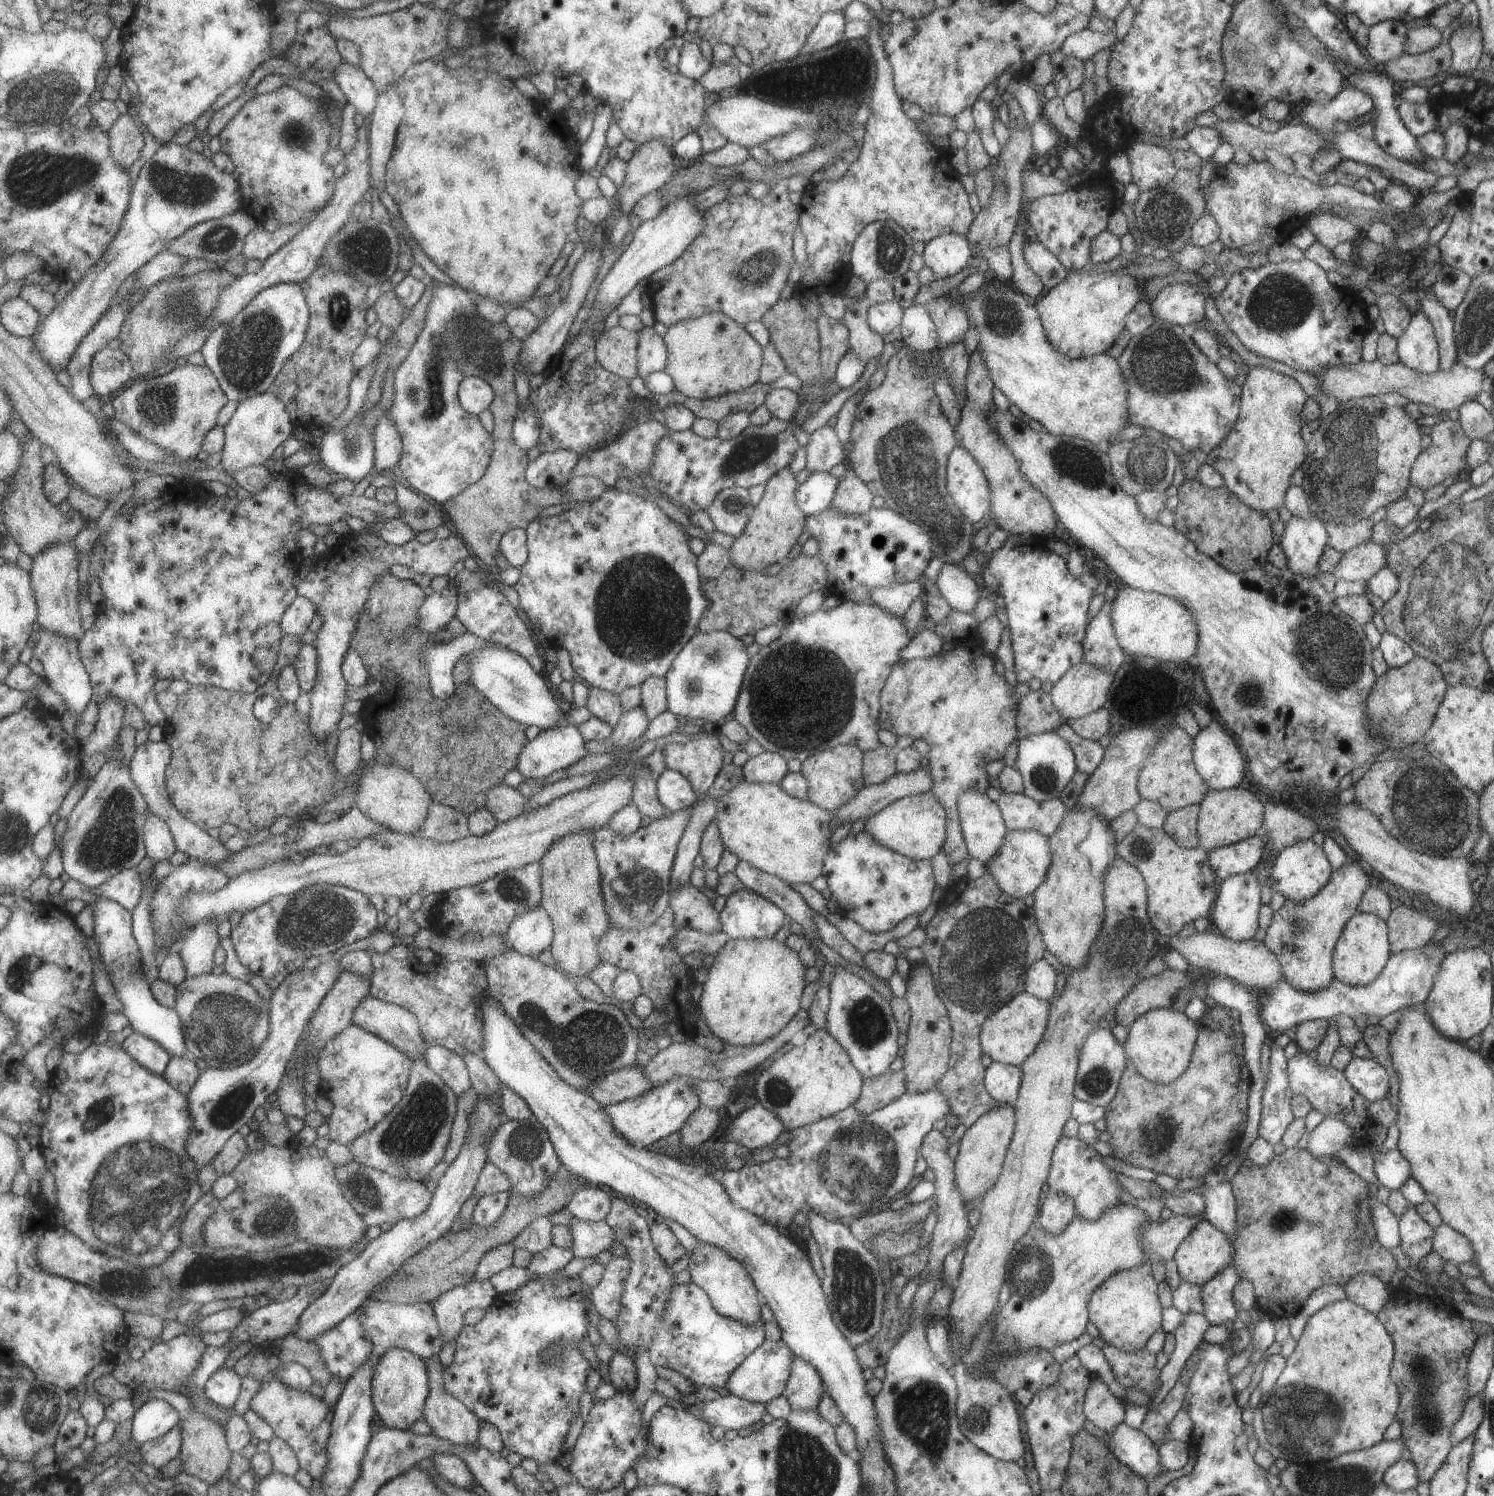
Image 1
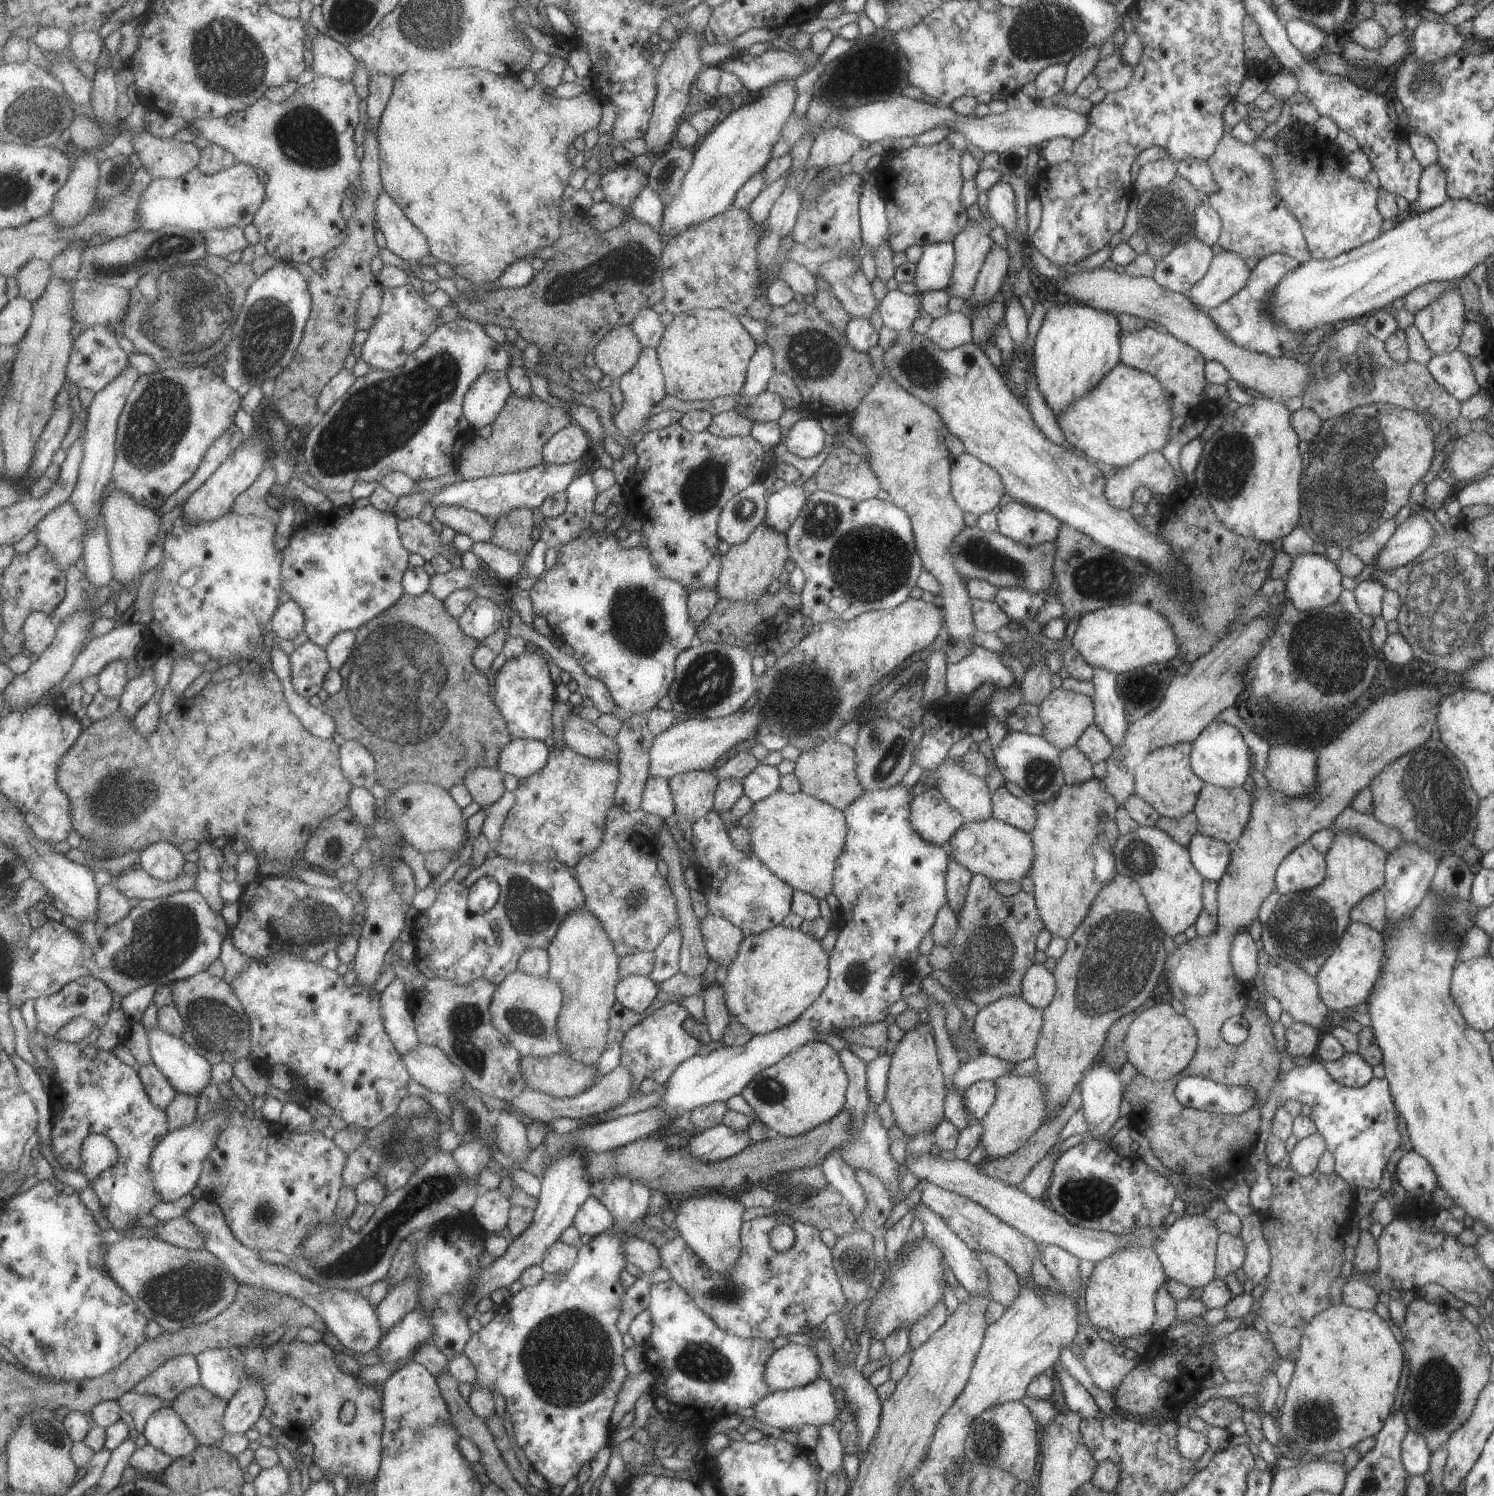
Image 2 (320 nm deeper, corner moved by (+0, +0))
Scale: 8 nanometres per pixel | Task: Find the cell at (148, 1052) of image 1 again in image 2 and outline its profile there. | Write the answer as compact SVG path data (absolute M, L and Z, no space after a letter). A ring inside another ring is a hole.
M153 1061L138 1068L138 1070L146 1084L146 1091L150 1093L153 1104L166 1112L168 1106L177 1098L178 1089Z

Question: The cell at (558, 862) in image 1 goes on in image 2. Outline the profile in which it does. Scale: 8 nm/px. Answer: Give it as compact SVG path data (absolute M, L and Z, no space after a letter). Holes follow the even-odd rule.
M585 908L571 912L548 953L550 978L561 985L564 994L558 1018L558 1033L564 1052L581 1064L595 1067L611 1039L609 1016L617 999L614 990L619 979L619 956L601 922Z

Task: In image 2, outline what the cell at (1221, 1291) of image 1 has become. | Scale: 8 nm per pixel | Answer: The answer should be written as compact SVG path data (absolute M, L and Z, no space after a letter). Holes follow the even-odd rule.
M1219 1232L1216 1240L1216 1257L1214 1260L1215 1278L1223 1279L1229 1272L1242 1266L1245 1247L1241 1237L1227 1232Z

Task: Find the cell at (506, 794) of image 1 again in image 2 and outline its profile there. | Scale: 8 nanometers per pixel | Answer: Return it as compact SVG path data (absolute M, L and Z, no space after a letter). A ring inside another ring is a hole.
M477 767L466 774L464 784L474 796L474 801L485 808L501 800L505 794L504 775L497 767Z

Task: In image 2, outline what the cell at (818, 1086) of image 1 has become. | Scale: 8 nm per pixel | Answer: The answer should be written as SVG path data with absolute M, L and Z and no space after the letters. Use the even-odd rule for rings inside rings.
M807 1042L797 1047L775 1064L757 1072L740 1092L756 1118L772 1134L794 1137L828 1120L843 1110L848 1085L836 1050L821 1042Z

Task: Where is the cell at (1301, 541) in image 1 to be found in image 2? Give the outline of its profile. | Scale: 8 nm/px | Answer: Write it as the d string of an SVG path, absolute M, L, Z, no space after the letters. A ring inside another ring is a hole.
M1300 554L1292 558L1284 596L1298 611L1336 605L1341 594L1342 574L1326 557Z

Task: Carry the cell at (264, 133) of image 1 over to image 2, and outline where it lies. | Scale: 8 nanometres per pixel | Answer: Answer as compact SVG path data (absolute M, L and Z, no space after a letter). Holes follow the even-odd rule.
M315 75L315 77L314 77L314 78L313 78L313 80L312 80L312 81L311 81L311 82L310 82L310 83L307 83L307 84L305 84L305 85L301 85L301 86L300 86L300 87L299 87L299 88L298 88L298 89L297 89L297 92L296 92L296 93L295 93L295 94L294 94L294 95L293 95L293 96L292 96L292 97L291 97L291 98L289 98L289 100L286 100L286 101L285 101L285 102L284 102L284 103L274 103L274 102L271 102L271 101L270 101L270 100L269 100L269 99L268 99L268 98L267 98L267 97L266 97L266 96L265 96L265 97L263 97L263 98L262 98L262 99L261 99L261 100L258 100L258 101L257 101L257 102L256 102L256 103L255 103L255 104L254 104L254 105L253 105L253 106L252 106L252 107L249 107L249 108L246 108L246 109L245 109L245 110L242 110L242 111L241 111L241 112L236 112L236 113L235 113L235 114L230 114L230 115L229 115L229 116L224 116L224 117L221 117L221 118L218 118L218 119L199 119L199 120L196 120L196 121L195 121L195 122L194 122L194 123L192 123L192 124L191 124L191 127L190 127L190 128L189 128L189 130L190 130L190 131L191 131L191 132L192 132L192 133L193 133L193 134L194 134L194 135L195 135L195 137L196 137L196 136L202 136L202 137L203 137L203 138L206 138L206 139L207 139L207 140L209 140L209 141L210 141L210 142L211 142L211 143L215 143L215 144L218 144L218 145L221 145L221 146L222 146L222 147L223 147L223 148L226 148L226 149L227 149L227 150L230 150L230 151L231 151L231 152L234 152L234 153L235 153L235 156L236 156L236 157L237 157L237 159L238 159L238 160L239 160L239 162L241 162L241 163L247 163L247 164L250 164L250 165L251 165L251 166L254 166L254 167L257 167L257 168L261 168L261 169L262 169L262 170L263 170L263 171L265 171L265 172L266 172L266 174L267 174L267 175L268 175L268 176L269 176L269 180L268 180L268 182L267 182L267 185L266 185L266 193L267 193L267 196L266 196L266 199L265 199L265 200L264 200L264 203L263 203L263 206L262 206L262 207L261 207L261 208L260 208L260 209L259 209L259 212L257 212L257 214L256 214L256 217L255 217L255 218L254 218L254 225L255 225L255 226L256 226L256 227L257 227L257 228L258 228L258 229L259 229L259 232L260 232L260 242L261 242L261 243L262 243L262 244L263 244L263 245L264 245L264 246L265 246L265 247L266 247L266 248L267 248L267 252L269 252L269 253L271 253L271 254L272 254L272 255L273 255L273 256L276 256L276 257L277 257L277 258L278 258L278 259L281 259L281 260L283 260L283 261L287 261L287 262L288 262L288 263L290 263L290 264L291 264L291 263L305 263L305 264L309 264L309 262L311 262L311 260L313 260L313 258L321 258L321 259L323 259L323 258L324 258L324 256L327 256L327 254L329 254L329 252L331 252L331 251L333 251L333 250L334 250L334 248L337 248L337 247L338 247L338 246L341 246L341 245L342 245L342 244L343 244L343 243L344 243L344 242L345 242L345 240L347 240L347 239L348 239L348 236L349 236L349 235L350 235L350 230L349 230L349 225L348 225L348 222L347 222L347 220L345 220L345 218L343 218L343 216L341 216L341 204L343 204L343 198L345 198L345 194L347 194L347 188L352 188L352 189L353 189L353 194L354 194L354 195L355 195L355 196L356 196L356 199L355 199L355 201L354 201L354 202L356 202L356 200L357 200L357 196L359 196L359 193L361 193L361 192L362 192L362 190L361 190L361 188L362 188L362 187L363 187L363 181L362 181L362 160L361 160L361 159L360 159L360 160L359 160L359 158L357 158L357 144L355 144L355 130L357 130L357 126L359 126L359 124L361 124L361 123L363 123L363 121L364 121L364 116L363 116L363 114L362 114L362 113L361 113L361 98L359 98L359 94L357 94L357 92L355 92L355 84L353 84L353 82L351 82L351 81L349 81L349 82L346 82L346 81L342 81L342 80L339 80L339 79L336 79L336 78L333 78L333 77L330 77L330 76L323 76L323 75Z

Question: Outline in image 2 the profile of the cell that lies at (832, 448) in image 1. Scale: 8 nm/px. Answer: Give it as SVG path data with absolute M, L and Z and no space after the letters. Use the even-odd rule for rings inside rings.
M817 418L799 419L783 438L787 452L799 458L811 458L825 448L825 433L821 430Z

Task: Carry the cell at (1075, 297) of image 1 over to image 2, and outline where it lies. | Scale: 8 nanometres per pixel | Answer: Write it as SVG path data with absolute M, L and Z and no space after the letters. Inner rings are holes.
M1070 301L1064 304L1045 304L1045 307L1045 316L1032 341L1032 372L1043 400L1054 417L1057 417L1120 362L1118 336L1121 328L1116 315L1087 305L1077 305Z

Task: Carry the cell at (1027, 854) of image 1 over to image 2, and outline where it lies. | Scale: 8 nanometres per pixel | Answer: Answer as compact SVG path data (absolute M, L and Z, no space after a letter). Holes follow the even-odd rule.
M989 817L985 820L963 823L945 844L949 858L958 862L972 875L1003 882L1021 882L1034 857L1030 833Z

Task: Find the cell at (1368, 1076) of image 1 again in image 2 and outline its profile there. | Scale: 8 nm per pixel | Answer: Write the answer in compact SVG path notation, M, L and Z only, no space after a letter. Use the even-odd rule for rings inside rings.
M1345 1051L1337 1060L1323 1061L1318 1058L1330 1077L1344 1087L1363 1086L1372 1076L1371 1068L1355 1053Z

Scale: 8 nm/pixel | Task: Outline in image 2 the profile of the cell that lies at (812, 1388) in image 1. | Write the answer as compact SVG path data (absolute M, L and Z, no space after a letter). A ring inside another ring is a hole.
M831 1425L818 1428L818 1439L812 1452L815 1453L816 1462L821 1470L832 1475L842 1470L842 1456L844 1448L840 1444L838 1433Z

